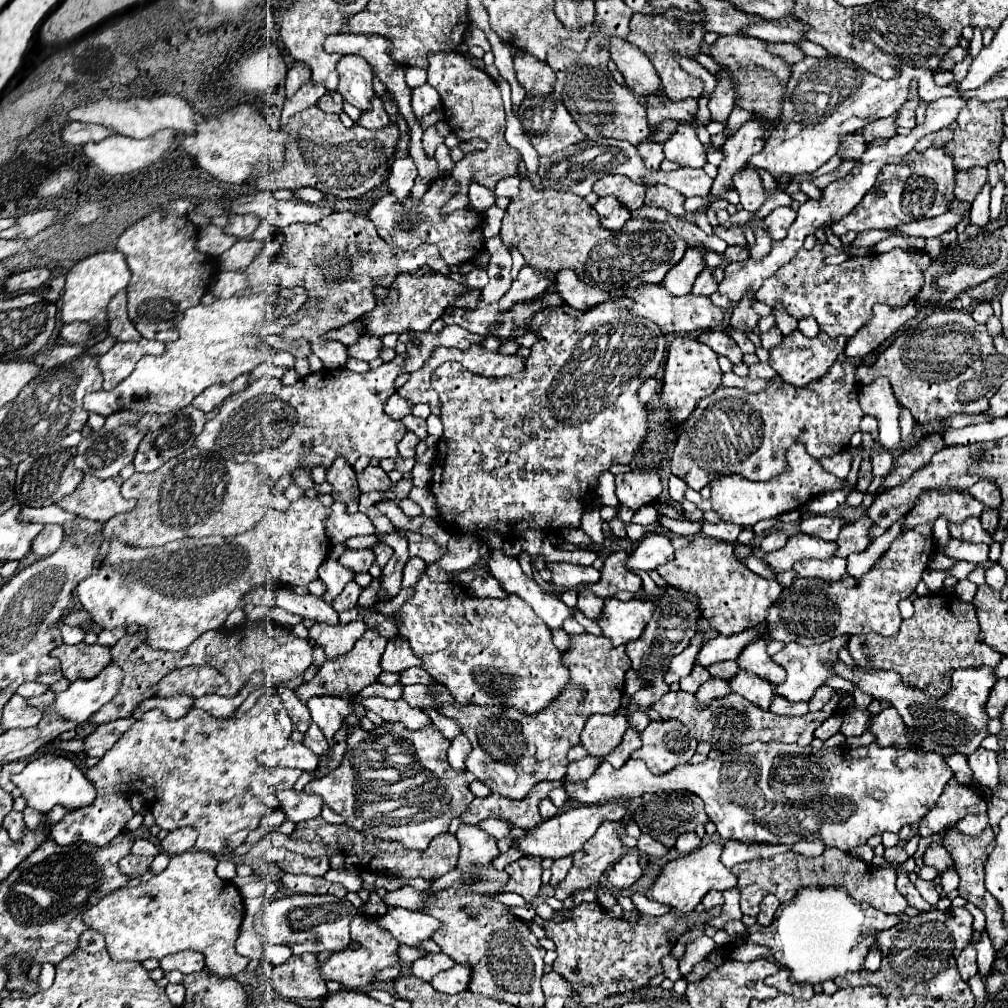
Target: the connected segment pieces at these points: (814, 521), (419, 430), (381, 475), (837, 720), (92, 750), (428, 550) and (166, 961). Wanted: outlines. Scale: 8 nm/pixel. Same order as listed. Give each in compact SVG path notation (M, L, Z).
M818 515L818 517L804 517L800 521L800 531L806 535L820 537L824 541L836 541L838 531L846 525L844 519L840 517L828 517L828 515Z
M408 415L402 419L402 423L406 425L408 431L412 431L418 439L426 439L428 433L426 433L426 421L420 419L420 417L414 417L414 415Z
M368 465L364 471L356 473L356 479L358 479L360 493L386 491L392 485L392 481L388 479L388 475L380 467L374 467L374 465Z
M832 715L832 717L828 717L828 719L814 731L814 735L816 735L818 739L826 741L828 737L832 737L834 733L840 731L840 725L842 725L842 717L840 717L840 715Z
M130 717L130 719L116 719L112 723L96 727L94 733L84 739L84 753L88 757L98 757L100 759L102 753L108 751L132 725L134 725L134 719Z
M406 531L402 535L406 535L410 539L410 557L420 557L420 559L426 561L426 565L440 561L448 553L446 547L438 547L436 541L432 541L430 537L424 537L420 533Z
M180 951L180 953L174 953L174 955L168 955L160 961L160 969L162 971L180 971L184 975L190 975L190 973L198 973L206 967L204 963L204 955L198 953L198 951Z

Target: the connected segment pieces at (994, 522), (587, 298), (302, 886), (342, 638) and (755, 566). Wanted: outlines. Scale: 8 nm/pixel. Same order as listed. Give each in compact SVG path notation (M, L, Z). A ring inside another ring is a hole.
M986 509L984 515L980 515L980 521L985 530L987 530L988 527L998 527L1000 511L998 511L998 509Z
M562 269L560 273L556 273L554 279L556 279L558 293L564 297L564 301L572 309L588 311L588 309L592 309L592 307L610 299L608 291L582 283L572 269Z
M284 873L278 877L280 883L290 891L290 893L332 893L336 897L344 897L348 891L338 885L338 883L328 883L324 877L310 877L310 875L292 875Z
M358 619L346 627L314 623L308 631L310 631L310 639L324 649L326 659L336 659L342 655L340 651L348 651L354 645L354 641L362 635L364 629L366 627L362 619Z
M752 554L748 557L740 557L737 558L738 561L742 562L746 567L748 567L751 571L753 571L756 574L759 574L760 576L775 580L776 574L772 573L762 561L760 561L759 557L756 554Z

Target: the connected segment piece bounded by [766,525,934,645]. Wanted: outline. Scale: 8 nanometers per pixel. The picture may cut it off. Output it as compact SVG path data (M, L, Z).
M916 525L916 529L904 529L874 569L860 579L850 577L848 573L846 577L840 577L840 581L794 579L790 587L782 589L778 601L768 607L768 639L782 641L784 645L792 641L800 641L800 645L814 645L824 643L834 635L896 635L902 623L898 603L914 593L932 551L932 525Z

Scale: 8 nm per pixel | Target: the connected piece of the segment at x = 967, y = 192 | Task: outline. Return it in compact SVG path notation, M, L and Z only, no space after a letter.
M984 167L968 169L968 171L958 171L956 173L956 187L954 187L956 199L974 201L976 195L982 191L986 179L988 179L988 171Z

